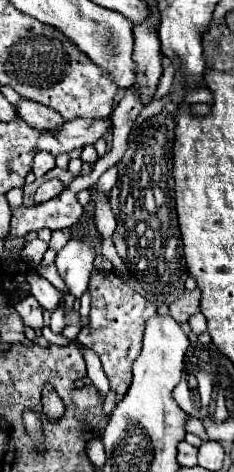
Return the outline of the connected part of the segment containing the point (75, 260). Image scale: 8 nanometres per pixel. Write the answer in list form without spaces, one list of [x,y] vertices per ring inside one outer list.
[[[70,238],[56,256],[58,272],[70,290],[68,294],[76,300],[88,288],[88,280],[94,270],[94,258],[96,248],[88,238]]]

